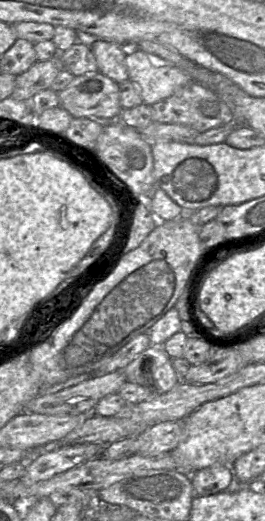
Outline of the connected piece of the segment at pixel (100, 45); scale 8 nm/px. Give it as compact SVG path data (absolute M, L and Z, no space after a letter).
M98 39L91 46L97 61L98 71L116 83L129 80L125 62L127 49L129 48L132 48L132 46L119 45L111 41Z

